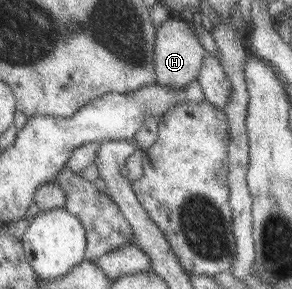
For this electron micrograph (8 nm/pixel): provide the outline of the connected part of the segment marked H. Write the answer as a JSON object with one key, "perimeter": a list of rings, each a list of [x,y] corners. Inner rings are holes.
{"perimeter":[[[171,16],[162,24],[155,27],[155,36],[152,46],[152,63],[154,63],[154,81],[163,87],[180,88],[188,82],[195,80],[205,50],[198,43],[198,38],[193,31],[189,20],[182,21],[177,16]]]}

